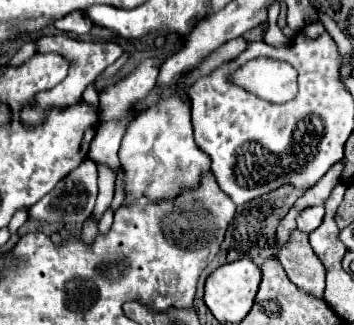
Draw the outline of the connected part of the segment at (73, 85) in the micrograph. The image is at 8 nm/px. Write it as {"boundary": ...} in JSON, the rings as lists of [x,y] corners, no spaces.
{"boundary":[[[57,34],[57,35],[44,35],[37,39],[36,41],[37,52],[58,52],[58,54],[62,54],[64,58],[70,58],[72,62],[74,62],[74,66],[72,66],[72,70],[68,72],[68,76],[66,76],[66,80],[62,80],[58,86],[54,86],[52,90],[46,90],[46,92],[38,92],[36,94],[36,106],[32,106],[32,108],[28,108],[28,112],[24,112],[22,116],[24,118],[28,118],[30,122],[38,122],[44,114],[40,114],[40,112],[44,112],[46,108],[52,108],[52,106],[72,106],[72,104],[76,104],[78,102],[78,98],[82,96],[82,92],[84,92],[84,88],[96,78],[96,76],[100,76],[100,72],[104,72],[110,64],[114,64],[120,56],[122,56],[122,48],[120,48],[120,44],[116,44],[116,42],[100,42],[94,43],[94,45],[87,45],[87,43],[80,43],[78,40],[73,39],[65,34]]]}

